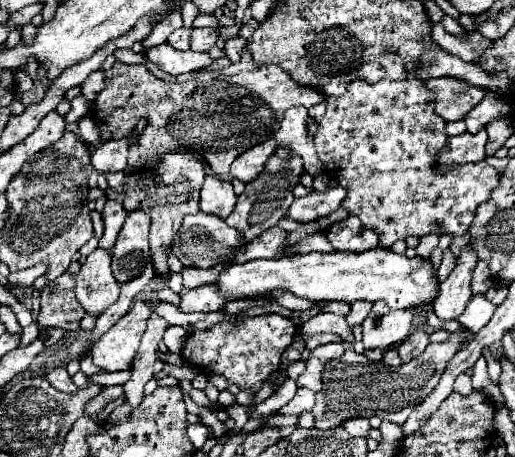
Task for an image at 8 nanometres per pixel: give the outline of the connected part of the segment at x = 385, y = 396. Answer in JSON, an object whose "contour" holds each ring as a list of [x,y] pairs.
{"contour":[[[461,332],[451,334],[447,342],[441,344],[429,344],[417,358],[413,358],[407,364],[397,366],[385,366],[381,362],[369,362],[363,358],[363,354],[355,354],[351,350],[345,350],[345,362],[343,360],[329,360],[323,368],[321,382],[323,390],[317,392],[315,408],[311,410],[315,416],[315,428],[327,430],[343,426],[349,418],[371,418],[377,416],[381,420],[389,422],[405,422],[413,408],[429,396],[429,392],[437,386],[441,374],[445,372],[447,362],[453,358],[453,354],[459,350],[459,344],[465,340]]]}

